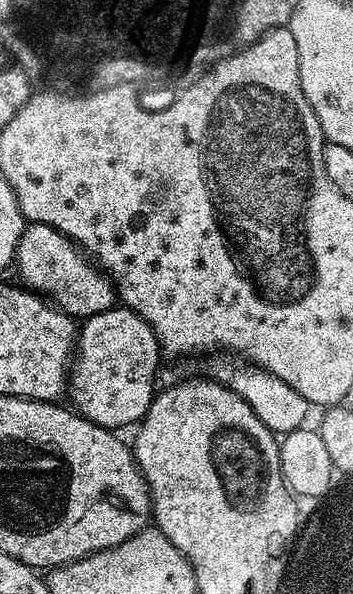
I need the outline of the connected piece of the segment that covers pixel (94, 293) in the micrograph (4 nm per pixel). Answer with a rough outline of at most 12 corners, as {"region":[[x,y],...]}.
{"region":[[27,223],[25,287],[69,316],[115,307],[110,277],[52,226]]}

